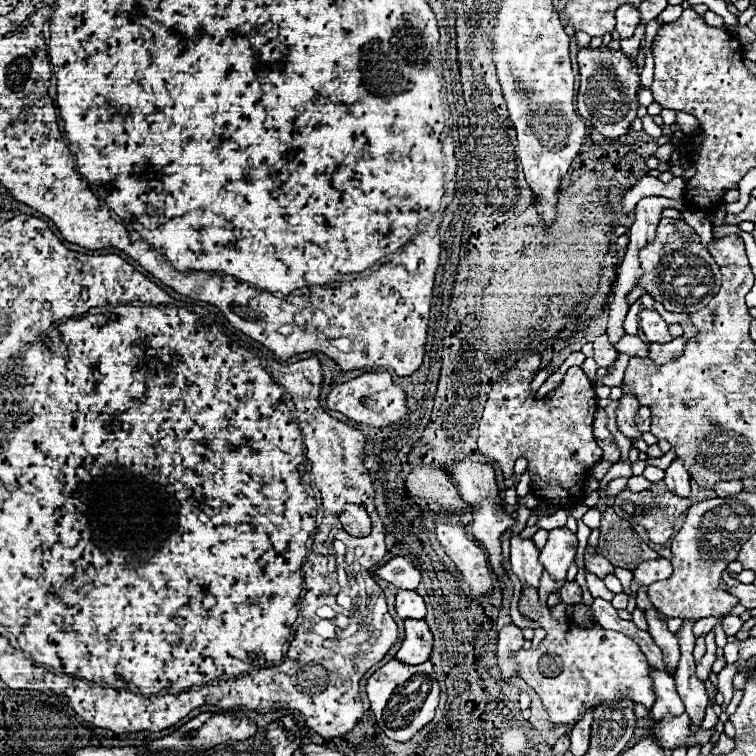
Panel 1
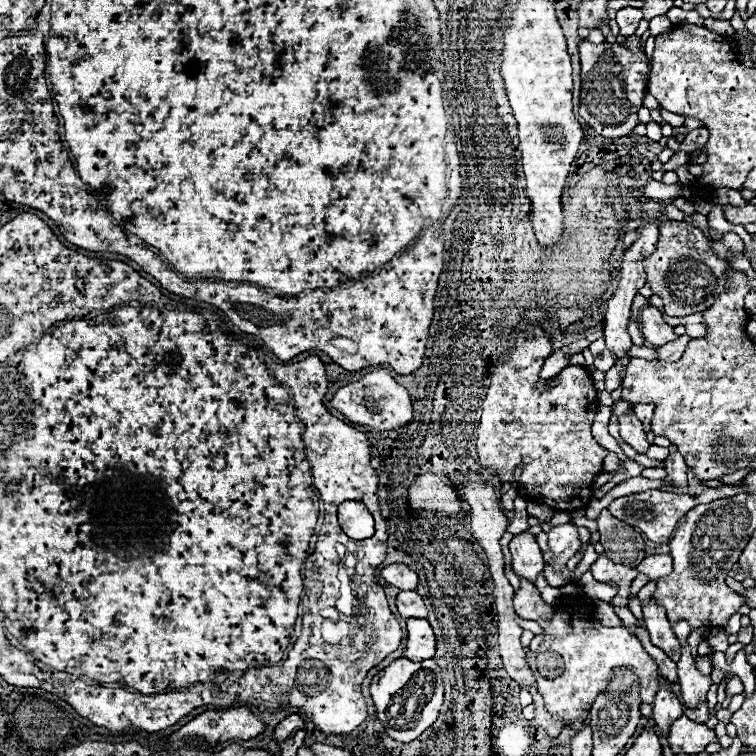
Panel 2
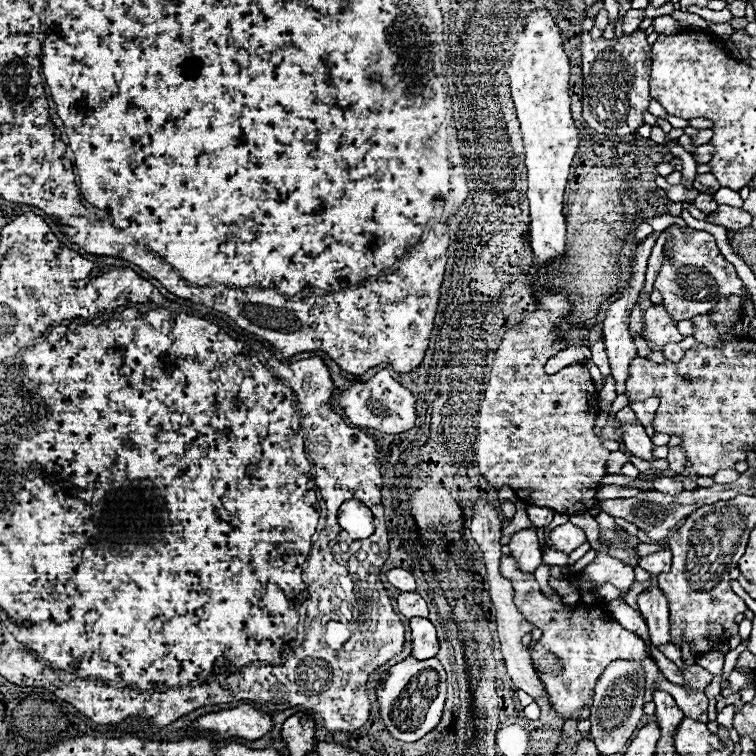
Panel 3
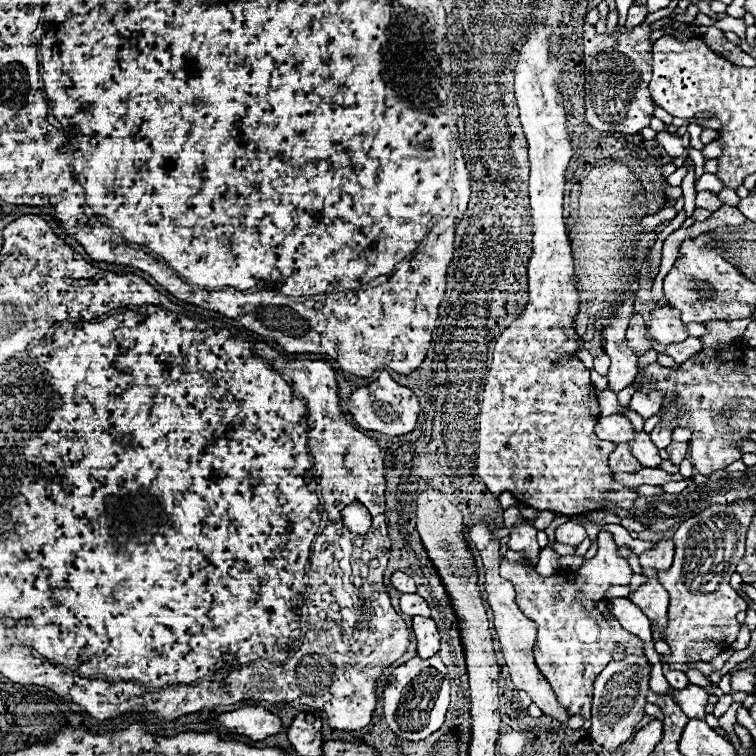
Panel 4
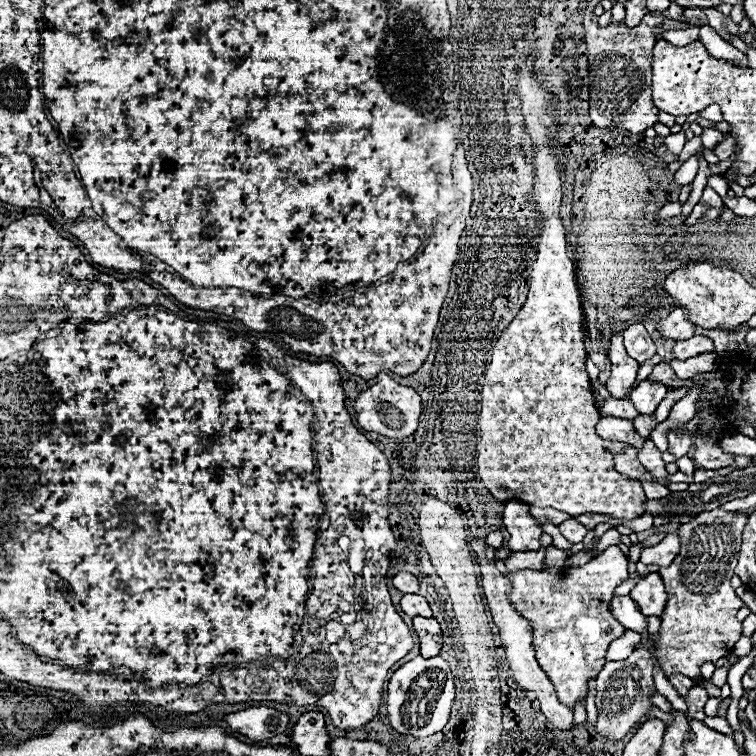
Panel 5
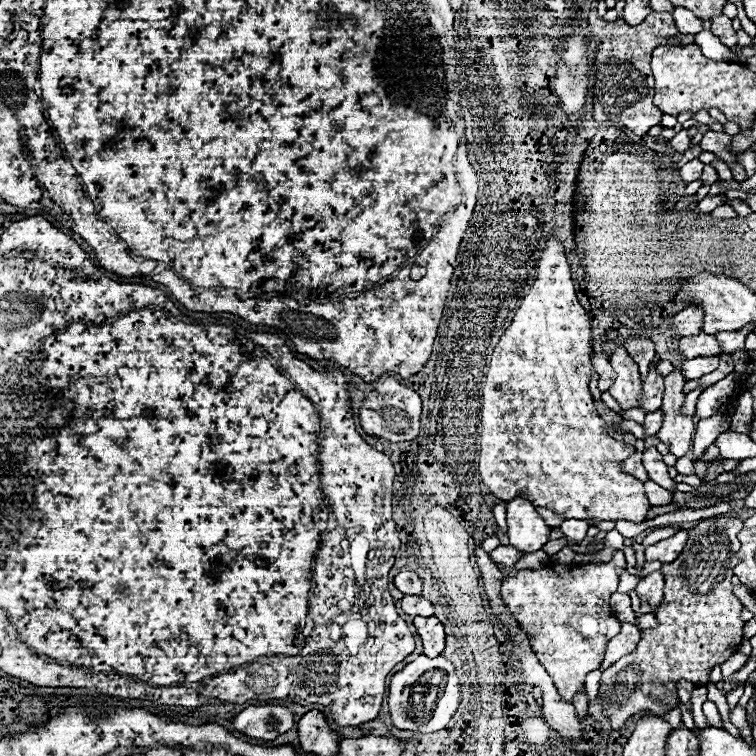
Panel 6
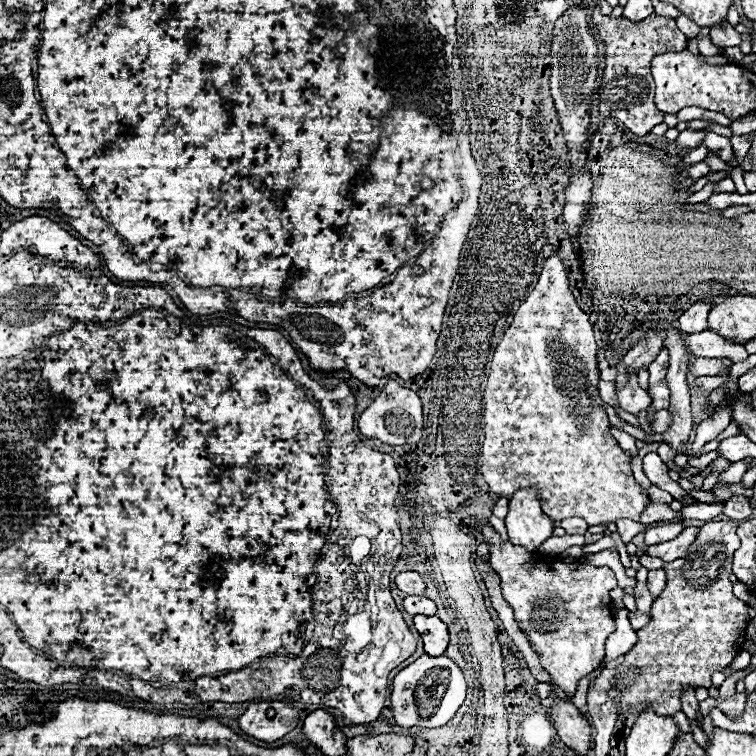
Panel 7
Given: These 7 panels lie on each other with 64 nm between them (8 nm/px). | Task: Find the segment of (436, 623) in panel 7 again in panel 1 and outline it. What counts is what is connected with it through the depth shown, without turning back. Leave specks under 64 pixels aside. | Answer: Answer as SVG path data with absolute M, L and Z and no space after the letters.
M406 620L404 622L404 642L402 648L396 654L396 660L402 660L406 664L420 664L424 660L430 660L432 654L432 632L424 620Z

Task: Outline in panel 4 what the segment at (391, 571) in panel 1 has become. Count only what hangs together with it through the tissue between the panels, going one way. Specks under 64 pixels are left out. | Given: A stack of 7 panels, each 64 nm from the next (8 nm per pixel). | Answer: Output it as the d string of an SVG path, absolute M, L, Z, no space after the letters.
M394 572L392 574L392 586L398 588L400 592L416 592L416 582L412 576L404 574L404 572Z

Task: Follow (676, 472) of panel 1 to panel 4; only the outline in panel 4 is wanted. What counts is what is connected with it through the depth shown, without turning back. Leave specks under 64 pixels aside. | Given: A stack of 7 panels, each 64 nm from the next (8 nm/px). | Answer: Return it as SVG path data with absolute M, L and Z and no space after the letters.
M672 442L666 450L668 450L668 454L670 454L670 462L678 466L678 464L686 458L686 452L688 452L688 442Z

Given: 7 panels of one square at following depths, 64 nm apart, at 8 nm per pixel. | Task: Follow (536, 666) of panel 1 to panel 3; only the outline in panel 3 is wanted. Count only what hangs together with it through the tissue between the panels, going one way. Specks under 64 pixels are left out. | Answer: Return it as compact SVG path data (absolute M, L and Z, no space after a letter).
M606 540L600 542L598 556L578 574L568 574L564 578L550 578L548 586L556 592L546 598L534 578L534 574L523 573L517 561L512 556L503 555L500 564L500 573L512 582L514 588L514 604L520 608L524 618L542 630L540 640L532 648L532 664L538 670L542 684L552 700L552 710L558 712L562 718L576 718L588 720L594 686L604 668L614 660L636 660L644 664L646 672L645 703L653 700L655 690L666 690L674 696L680 710L686 718L708 720L708 698L700 690L688 690L684 686L676 686L668 682L660 672L656 662L646 654L644 640L628 630L624 630L604 608L598 600L596 590L602 588L606 582L612 580L612 585L624 590L629 589L634 582L634 570L626 564L626 568L614 568L616 564L624 564L618 558L608 554Z

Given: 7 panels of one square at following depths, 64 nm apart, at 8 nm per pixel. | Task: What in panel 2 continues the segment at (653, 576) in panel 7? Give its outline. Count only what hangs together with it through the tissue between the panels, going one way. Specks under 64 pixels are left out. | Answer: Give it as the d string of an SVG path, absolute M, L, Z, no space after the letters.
M650 598L648 602L644 602L642 604L642 614L644 614L646 630L650 632L650 638L652 638L654 646L662 648L666 654L680 648L680 642L674 636L674 632L670 628L670 622L666 618L666 610L658 600Z

